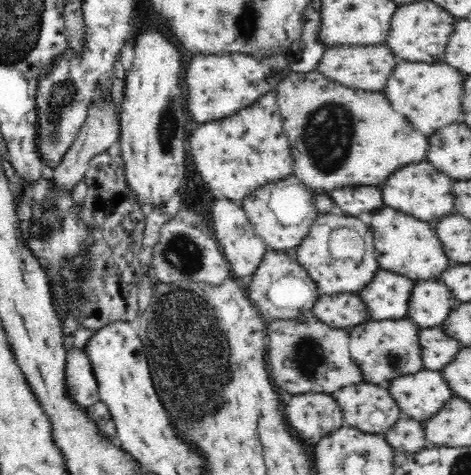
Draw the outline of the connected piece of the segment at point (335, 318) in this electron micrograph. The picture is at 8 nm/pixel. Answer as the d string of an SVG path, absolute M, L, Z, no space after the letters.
M332 294L332 296L320 296L313 311L316 317L332 328L348 328L358 326L370 320L366 304L358 294Z

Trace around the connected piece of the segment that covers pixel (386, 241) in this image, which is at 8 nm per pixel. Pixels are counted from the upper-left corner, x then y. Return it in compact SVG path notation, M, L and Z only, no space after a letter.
M384 208L372 216L370 226L374 232L376 258L384 270L392 270L396 274L416 278L416 280L418 278L430 280L430 278L438 278L450 266L450 258L446 256L436 236L436 230L428 222L416 220L414 216L408 216L400 210Z

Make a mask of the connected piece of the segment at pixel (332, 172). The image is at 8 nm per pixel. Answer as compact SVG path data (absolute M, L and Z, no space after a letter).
M316 68L308 73L291 71L288 77L278 83L275 101L277 108L280 108L285 135L292 147L294 174L315 192L332 191L354 184L382 184L406 164L426 160L430 146L428 136L418 132L406 116L396 112L384 92L366 92L361 88L350 87L328 79Z

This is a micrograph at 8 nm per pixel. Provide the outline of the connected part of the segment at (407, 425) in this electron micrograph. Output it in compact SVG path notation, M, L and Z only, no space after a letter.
M408 418L408 420L400 420L398 424L394 424L390 428L390 432L386 434L386 440L398 448L398 450L404 450L404 452L410 452L410 454L416 454L420 450L426 448L426 434L424 434L424 428L420 422Z

